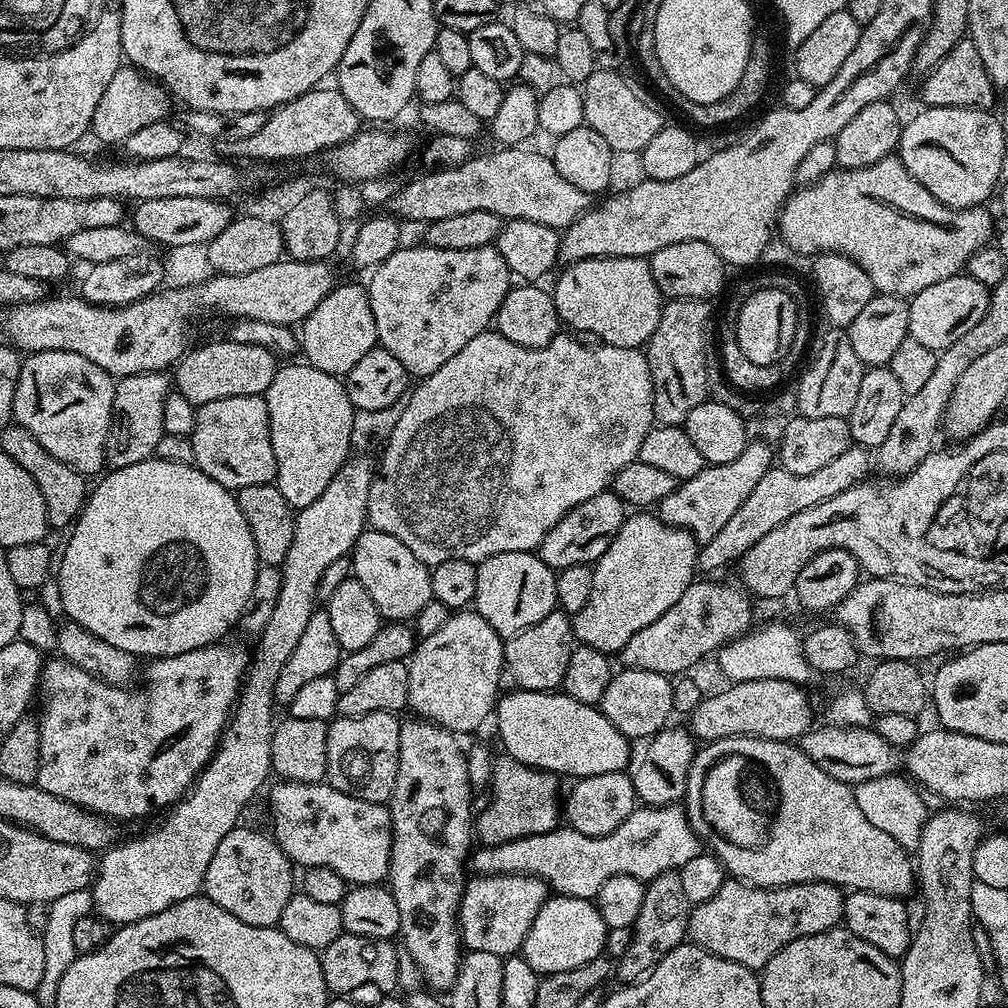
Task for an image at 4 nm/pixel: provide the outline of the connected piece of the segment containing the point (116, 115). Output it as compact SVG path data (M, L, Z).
M122 66L110 78L110 86L106 86L106 94L98 101L98 110L94 110L91 135L97 136L104 144L119 145L130 134L142 130L142 126L150 126L150 122L163 120L168 116L169 93L163 84L144 75L139 68Z

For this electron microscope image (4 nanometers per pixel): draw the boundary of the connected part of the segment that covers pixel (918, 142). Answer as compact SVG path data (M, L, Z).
M925 107L923 111L900 129L898 155L906 170L938 202L951 208L978 208L991 201L1005 175L1006 130L1000 125L999 115L982 108Z

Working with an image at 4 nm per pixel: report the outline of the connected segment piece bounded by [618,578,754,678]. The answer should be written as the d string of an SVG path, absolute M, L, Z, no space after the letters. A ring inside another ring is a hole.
M720 578L697 579L686 594L682 594L666 614L662 614L662 618L654 618L650 626L642 626L642 630L622 646L618 654L619 663L625 668L654 670L654 674L672 678L692 670L688 668L708 655L709 659L728 641L745 635L752 620L753 597L739 583L723 584L716 579Z

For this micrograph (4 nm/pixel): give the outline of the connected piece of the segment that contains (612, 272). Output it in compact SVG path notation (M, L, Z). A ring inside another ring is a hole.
M603 256L602 258L586 258L563 269L564 273L556 280L556 288L551 289L552 301L556 303L556 312L561 321L568 324L577 333L589 332L589 337L597 341L618 346L619 348L640 348L647 345L648 339L658 326L662 293L654 282L654 274L650 270L648 260L638 256Z

